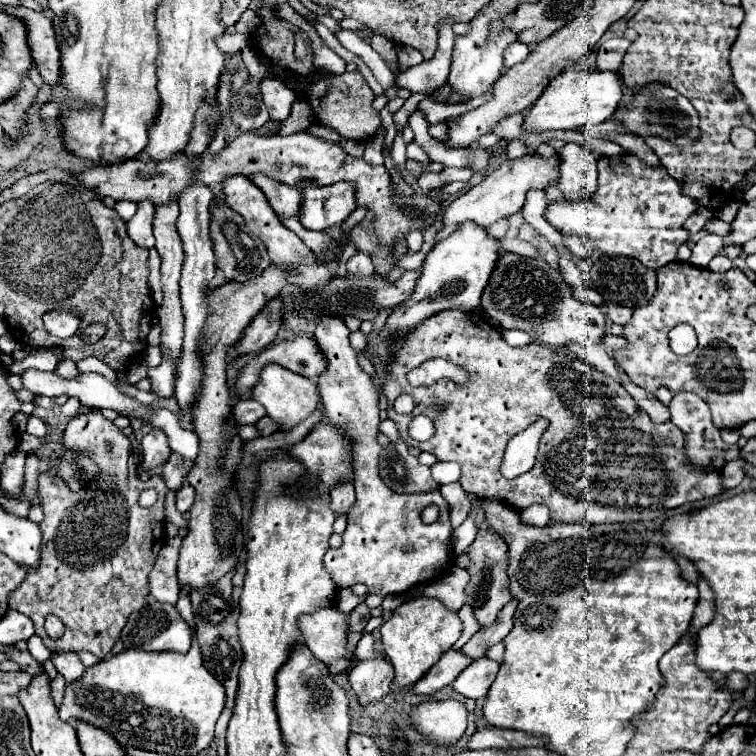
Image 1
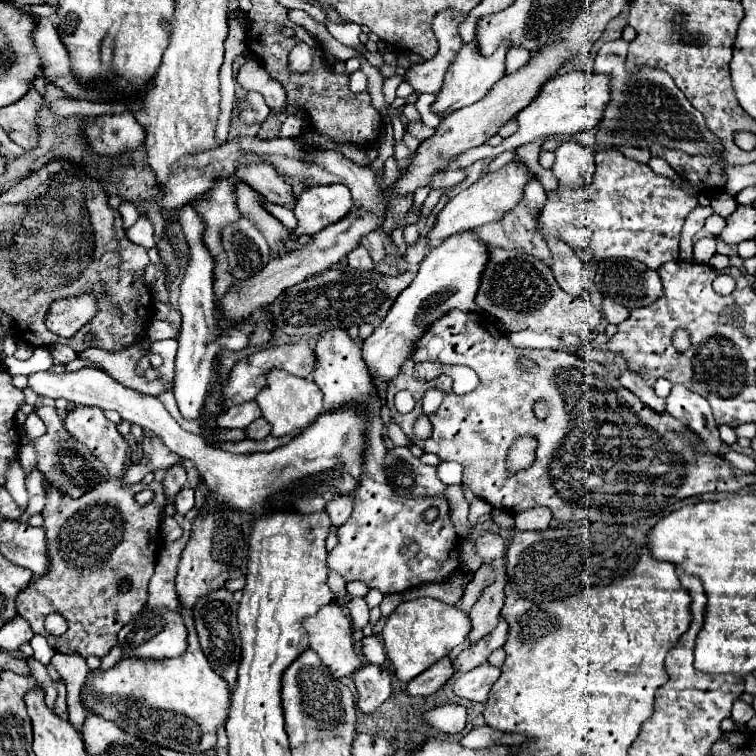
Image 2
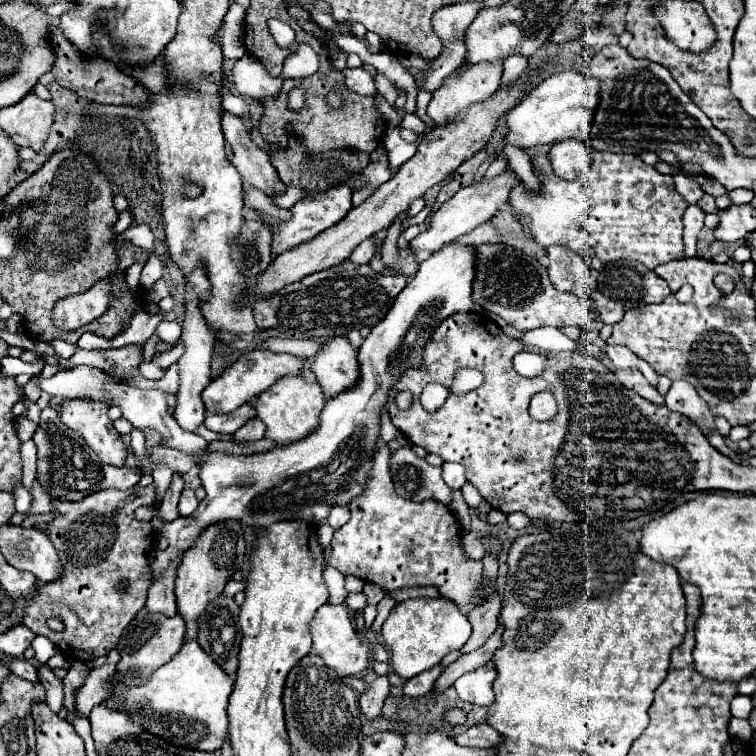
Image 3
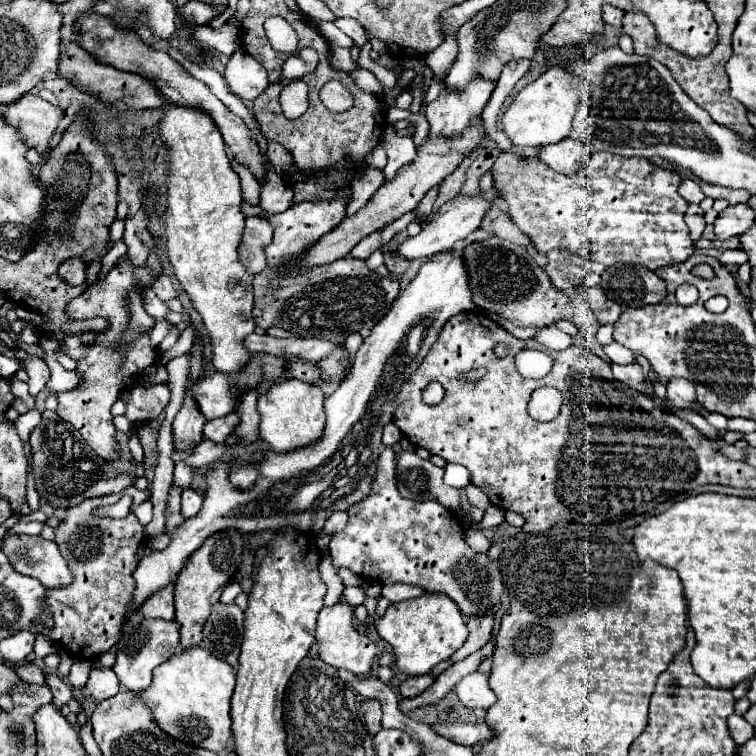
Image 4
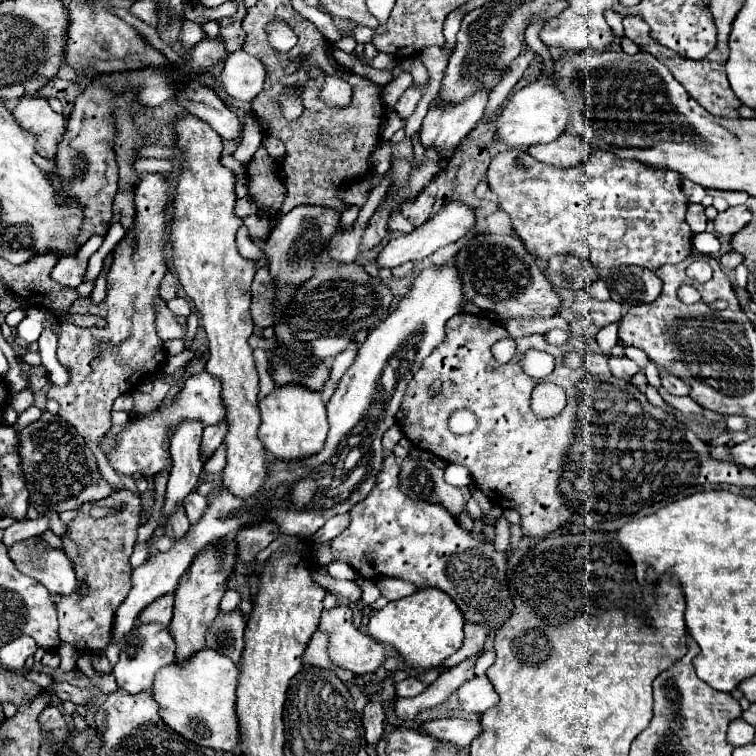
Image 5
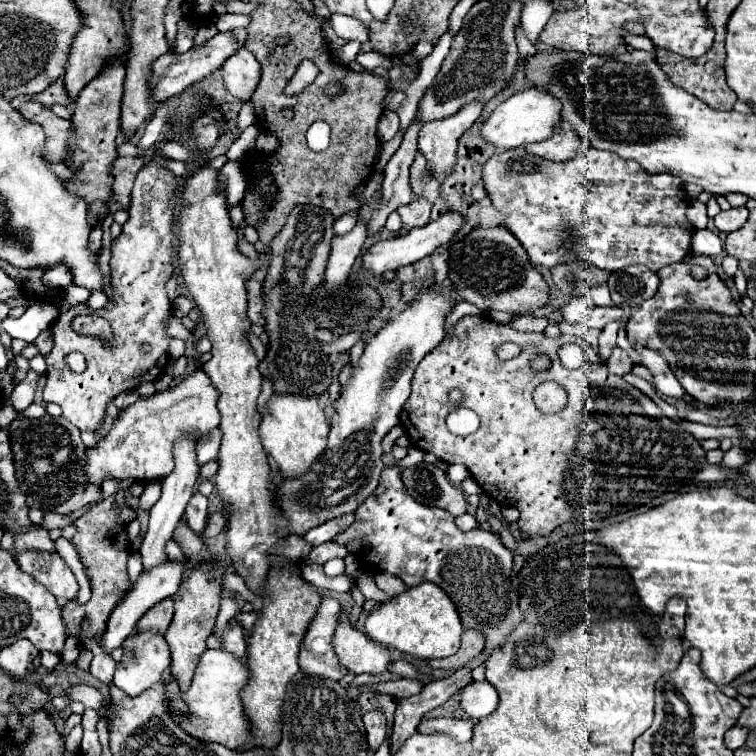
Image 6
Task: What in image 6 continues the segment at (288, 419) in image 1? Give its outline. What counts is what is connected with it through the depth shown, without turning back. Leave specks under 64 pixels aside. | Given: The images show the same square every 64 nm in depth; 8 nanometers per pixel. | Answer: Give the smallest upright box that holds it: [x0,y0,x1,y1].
[260,392,330,478]

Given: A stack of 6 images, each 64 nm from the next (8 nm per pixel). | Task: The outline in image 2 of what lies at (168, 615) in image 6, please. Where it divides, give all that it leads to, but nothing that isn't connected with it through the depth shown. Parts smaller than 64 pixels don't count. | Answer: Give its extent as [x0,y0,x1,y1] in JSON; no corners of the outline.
[148,513,192,610]

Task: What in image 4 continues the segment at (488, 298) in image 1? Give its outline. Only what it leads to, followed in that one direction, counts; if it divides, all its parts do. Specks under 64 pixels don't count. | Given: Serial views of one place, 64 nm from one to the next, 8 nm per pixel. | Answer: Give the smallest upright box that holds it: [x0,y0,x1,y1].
[464,236,576,328]

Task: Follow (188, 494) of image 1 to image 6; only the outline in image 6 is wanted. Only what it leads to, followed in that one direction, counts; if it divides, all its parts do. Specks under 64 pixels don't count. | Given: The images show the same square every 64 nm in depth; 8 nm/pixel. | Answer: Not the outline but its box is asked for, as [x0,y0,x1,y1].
[186,492,208,534]

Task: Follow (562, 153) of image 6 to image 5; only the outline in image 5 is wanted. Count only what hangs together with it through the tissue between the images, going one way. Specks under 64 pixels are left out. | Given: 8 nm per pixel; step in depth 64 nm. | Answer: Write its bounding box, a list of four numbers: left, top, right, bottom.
[528,132,588,168]

